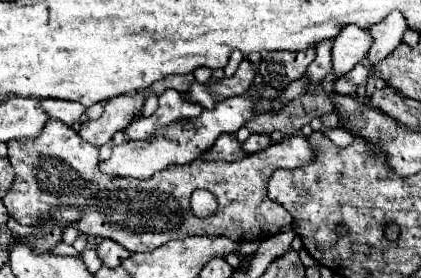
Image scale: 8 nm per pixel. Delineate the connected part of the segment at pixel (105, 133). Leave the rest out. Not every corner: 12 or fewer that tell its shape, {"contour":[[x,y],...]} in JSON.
{"contour":[[115,96],[99,120],[81,124],[81,138],[103,146],[125,130],[143,100]]}

